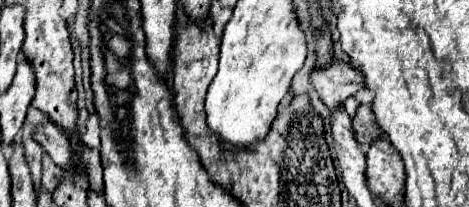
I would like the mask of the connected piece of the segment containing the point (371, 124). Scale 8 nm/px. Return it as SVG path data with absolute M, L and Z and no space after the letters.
M359 106L357 114L353 118L353 128L355 128L355 138L361 146L369 146L373 140L381 138L381 128L375 122L371 106Z

